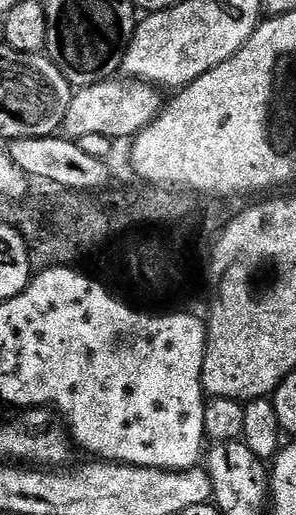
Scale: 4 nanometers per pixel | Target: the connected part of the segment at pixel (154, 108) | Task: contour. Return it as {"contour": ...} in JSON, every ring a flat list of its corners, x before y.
{"contour":[[114,76,105,80,92,81,71,97,70,109,66,111,65,122,59,134,62,139,79,141,83,136,99,134,112,140,119,140,128,131,138,131,140,124,150,123,160,113,163,106,159,91,146,81,124,76]]}

